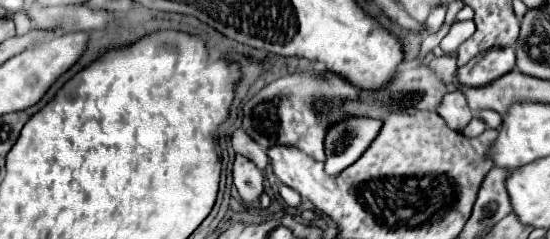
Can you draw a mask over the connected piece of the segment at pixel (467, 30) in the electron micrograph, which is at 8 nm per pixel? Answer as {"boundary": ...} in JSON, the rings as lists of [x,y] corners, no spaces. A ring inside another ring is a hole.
{"boundary":[[[455,21],[449,29],[449,33],[441,41],[441,49],[445,53],[455,53],[457,47],[469,39],[475,33],[475,23],[473,21]]]}

